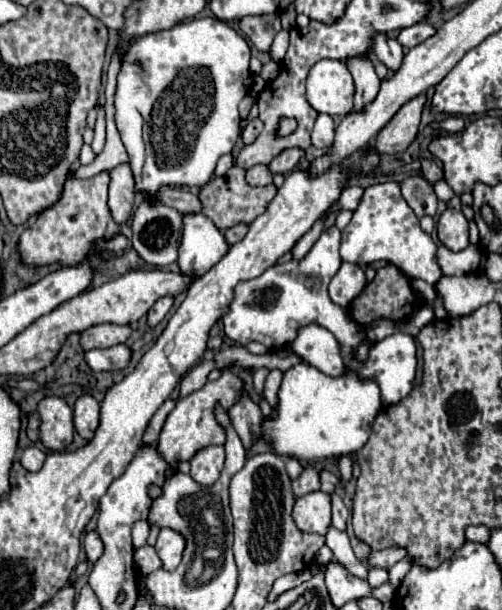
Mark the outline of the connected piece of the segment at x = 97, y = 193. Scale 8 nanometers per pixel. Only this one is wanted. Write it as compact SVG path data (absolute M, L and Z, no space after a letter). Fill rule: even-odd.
M101 172L87 180L69 178L65 182L61 198L45 208L37 220L21 234L17 252L21 262L27 266L47 266L53 262L65 266L77 266L93 254L93 244L97 240L109 240L117 236L119 226L113 222L109 208L107 208L107 186L109 174Z

